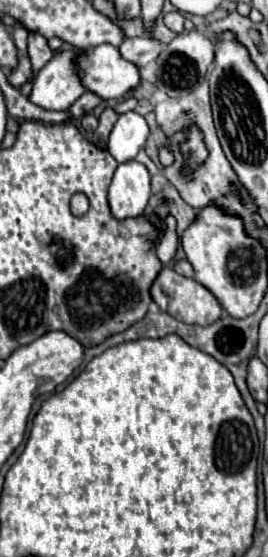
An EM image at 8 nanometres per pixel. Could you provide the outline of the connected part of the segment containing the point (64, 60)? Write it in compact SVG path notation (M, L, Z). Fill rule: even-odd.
M80 49L60 51L58 55L52 57L52 61L48 61L36 73L36 77L32 77L32 91L30 91L28 99L34 105L48 109L48 111L62 111L62 109L68 109L84 93L84 87L80 87L80 79L76 79L76 71L72 71L72 55L76 55L76 51L80 51Z

